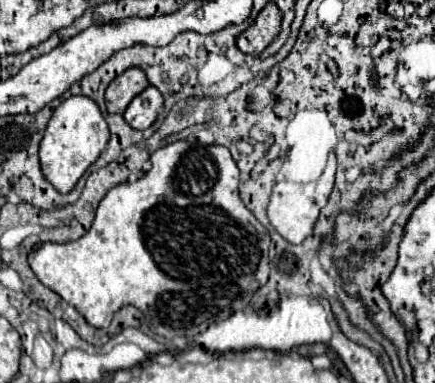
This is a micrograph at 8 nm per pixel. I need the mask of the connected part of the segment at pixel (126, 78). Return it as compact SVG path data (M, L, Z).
M138 67L126 69L122 75L118 75L106 89L106 109L108 113L122 113L128 103L148 87L146 73Z

